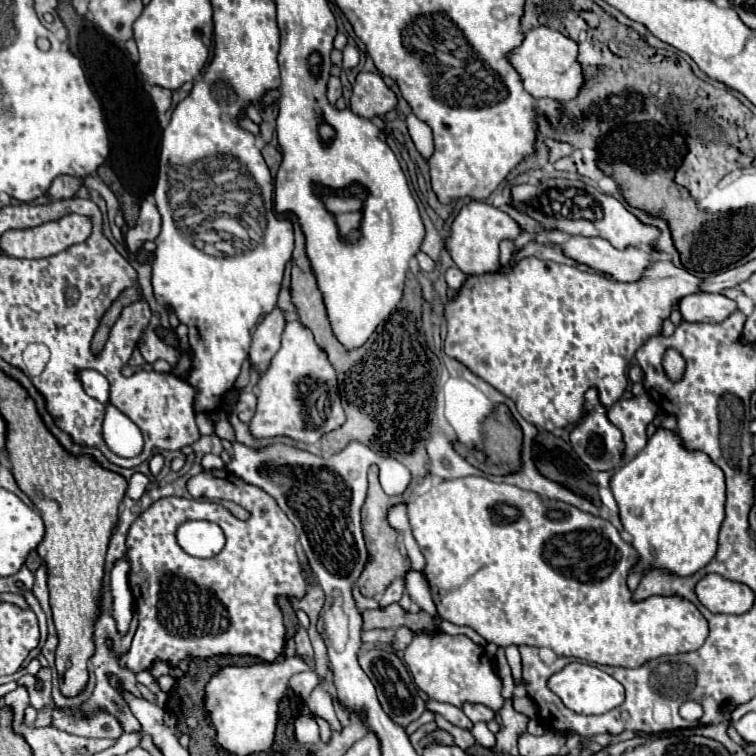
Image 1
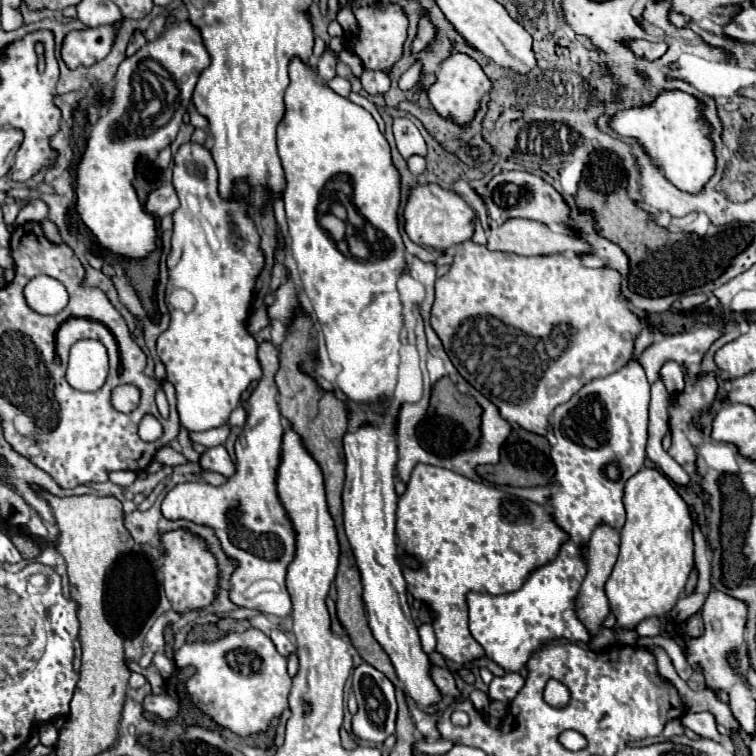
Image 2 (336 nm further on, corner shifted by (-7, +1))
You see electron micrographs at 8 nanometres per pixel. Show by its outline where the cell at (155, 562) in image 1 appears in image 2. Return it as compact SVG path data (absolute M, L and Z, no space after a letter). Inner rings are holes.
M176 528L164 532L160 536L160 542L162 542L162 554L160 554L158 572L162 574L164 590L172 604L172 610L184 614L210 606L220 590L220 570L216 556L210 552L206 540L202 536L196 536L188 528Z

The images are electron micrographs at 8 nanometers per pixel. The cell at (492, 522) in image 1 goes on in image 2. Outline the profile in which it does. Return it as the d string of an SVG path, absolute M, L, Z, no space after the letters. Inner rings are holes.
M418 464L412 470L412 478L404 496L398 500L396 510L396 536L402 550L414 554L420 560L418 570L404 570L404 578L408 584L408 592L426 602L434 612L434 632L438 638L436 650L442 652L454 664L470 664L484 656L484 648L472 640L468 630L468 604L464 596L468 592L488 592L488 594L508 594L516 592L524 580L528 580L528 572L532 568L540 568L540 564L548 564L548 560L556 558L560 552L560 544L568 540L552 520L548 520L548 508L518 496L512 496L496 486L488 486L484 482L474 482L458 472L448 468Z

